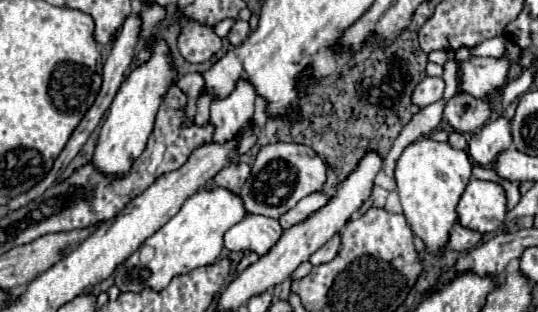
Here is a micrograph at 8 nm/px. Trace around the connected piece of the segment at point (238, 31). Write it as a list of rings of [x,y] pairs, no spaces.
[[[236,20],[234,22],[234,26],[230,28],[230,32],[228,32],[228,42],[232,44],[232,46],[240,46],[240,42],[244,42],[244,38],[250,34],[250,26],[248,26],[248,22],[244,22],[244,20]]]

